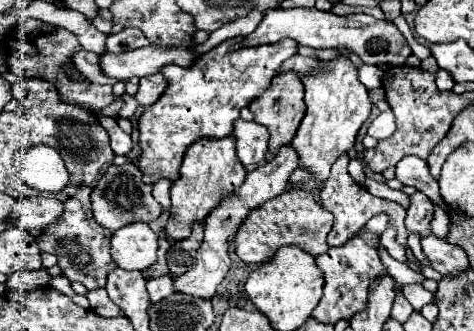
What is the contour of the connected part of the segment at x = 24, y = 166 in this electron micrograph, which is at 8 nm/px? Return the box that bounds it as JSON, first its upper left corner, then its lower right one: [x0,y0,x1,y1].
[17,145,67,193]

